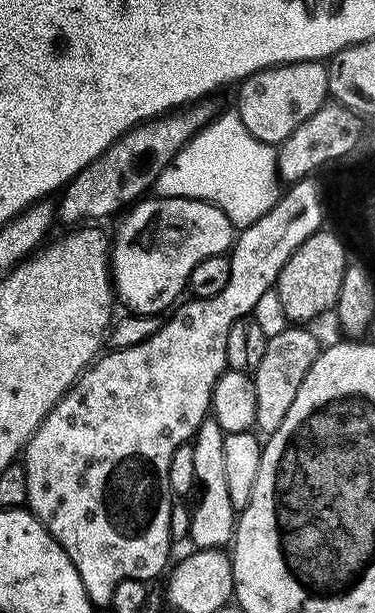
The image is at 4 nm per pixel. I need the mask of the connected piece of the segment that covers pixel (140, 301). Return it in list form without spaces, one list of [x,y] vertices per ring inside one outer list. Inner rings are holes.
[[[144,197],[138,200],[119,221],[115,227],[115,235],[113,231],[113,238],[109,243],[111,281],[118,302],[124,303],[128,312],[137,315],[158,316],[159,311],[165,310],[167,306],[170,308],[176,302],[174,299],[188,290],[187,282],[193,269],[206,258],[226,256],[237,234],[237,228],[226,213],[205,200]]]

